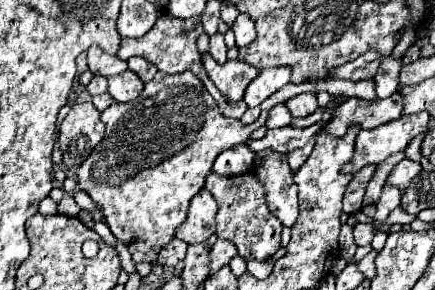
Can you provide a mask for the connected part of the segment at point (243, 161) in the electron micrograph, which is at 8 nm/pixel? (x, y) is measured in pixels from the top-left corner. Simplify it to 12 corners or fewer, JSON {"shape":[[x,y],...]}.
{"shape":[[248,144],[222,152],[214,162],[220,176],[246,174],[256,152]]}

